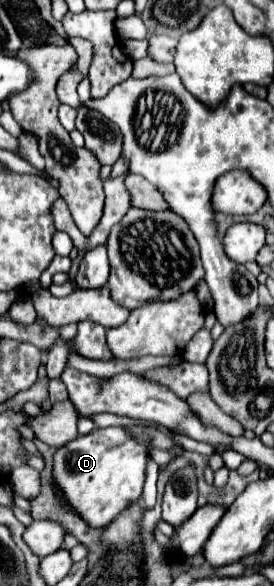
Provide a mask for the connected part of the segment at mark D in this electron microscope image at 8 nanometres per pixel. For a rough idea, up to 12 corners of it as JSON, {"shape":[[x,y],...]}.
{"shape":[[121,426],[57,448],[53,482],[89,528],[141,498],[149,448]]}

